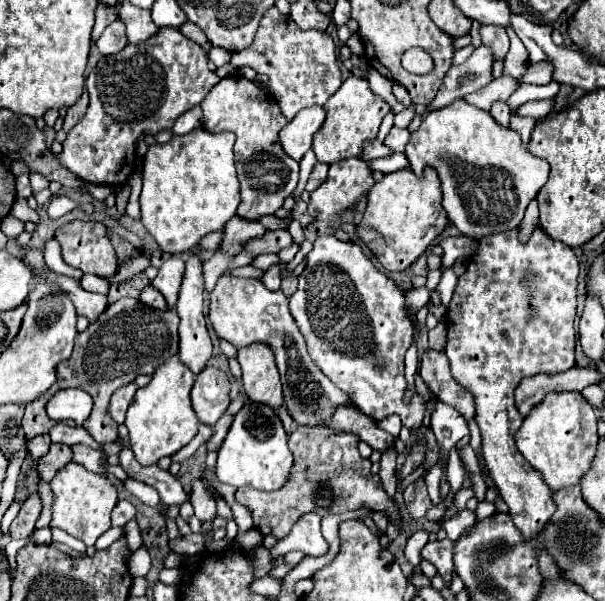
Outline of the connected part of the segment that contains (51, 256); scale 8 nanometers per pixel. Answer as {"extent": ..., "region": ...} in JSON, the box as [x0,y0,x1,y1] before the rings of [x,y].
{"extent":[44,238,84,280],"region":[[[52,238],[46,242],[46,250],[44,250],[44,258],[46,258],[46,264],[56,272],[56,274],[64,274],[64,276],[72,276],[76,280],[80,280],[84,274],[78,270],[78,268],[70,268],[64,260],[62,260],[62,254],[60,254],[60,244]]]}

